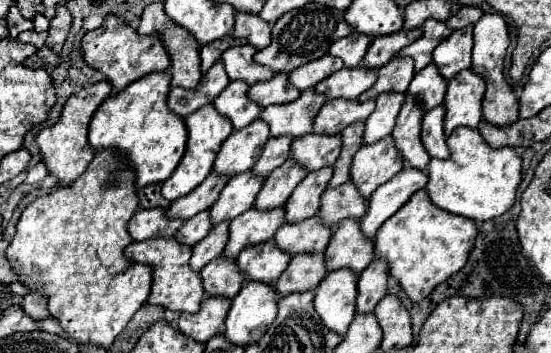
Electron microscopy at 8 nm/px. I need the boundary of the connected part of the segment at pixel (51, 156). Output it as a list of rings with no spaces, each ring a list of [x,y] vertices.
[[[104,79],[100,83],[94,83],[94,85],[86,85],[80,93],[74,93],[66,105],[64,105],[64,111],[62,111],[62,117],[56,125],[48,127],[48,129],[42,129],[40,135],[36,137],[36,143],[42,151],[42,159],[48,167],[48,173],[54,175],[62,185],[66,183],[72,183],[76,181],[88,167],[88,163],[92,161],[94,157],[94,147],[88,143],[88,125],[90,125],[90,119],[94,115],[94,111],[98,109],[98,105],[112,93],[112,85]]]

